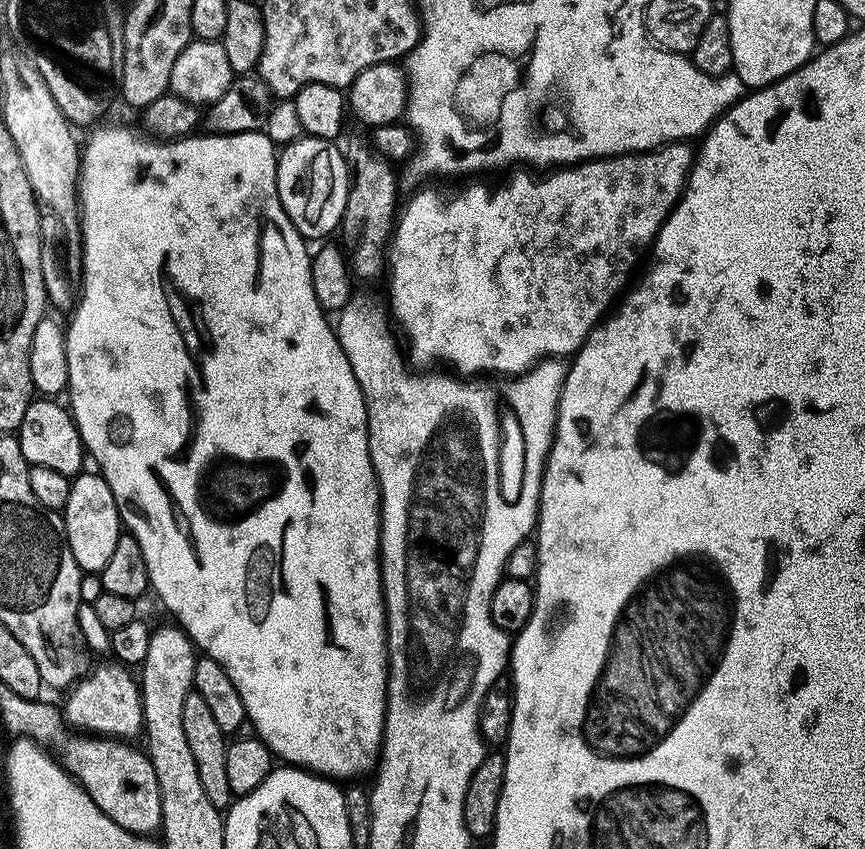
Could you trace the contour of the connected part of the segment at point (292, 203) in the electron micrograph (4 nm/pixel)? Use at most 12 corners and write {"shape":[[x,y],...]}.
{"shape":[[301,136],[276,161],[278,198],[305,241],[337,231],[345,153]]}

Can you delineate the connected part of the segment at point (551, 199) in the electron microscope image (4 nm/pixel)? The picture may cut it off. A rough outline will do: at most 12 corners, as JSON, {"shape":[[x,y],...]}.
{"shape":[[661,144],[399,209],[420,370],[579,352],[684,195]]}

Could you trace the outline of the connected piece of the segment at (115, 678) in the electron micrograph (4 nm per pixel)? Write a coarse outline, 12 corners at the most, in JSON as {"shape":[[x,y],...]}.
{"shape":[[123,664],[87,671],[62,715],[84,734],[131,741],[140,686]]}

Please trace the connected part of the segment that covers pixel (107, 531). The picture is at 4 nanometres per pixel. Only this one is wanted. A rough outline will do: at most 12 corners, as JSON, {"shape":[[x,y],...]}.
{"shape":[[84,470],[62,510],[74,561],[99,574],[122,534],[103,476]]}

